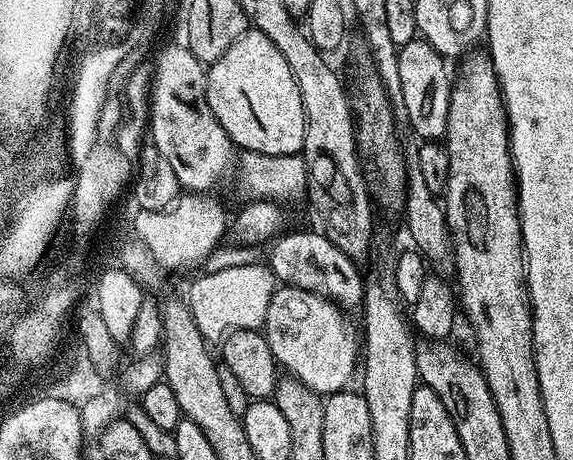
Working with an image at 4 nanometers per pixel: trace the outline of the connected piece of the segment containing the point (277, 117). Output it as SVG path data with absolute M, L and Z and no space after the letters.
M244 32L222 58L212 63L206 72L204 97L237 149L271 156L303 153L306 122L302 94L298 94L298 82L294 82L282 50L266 34Z

